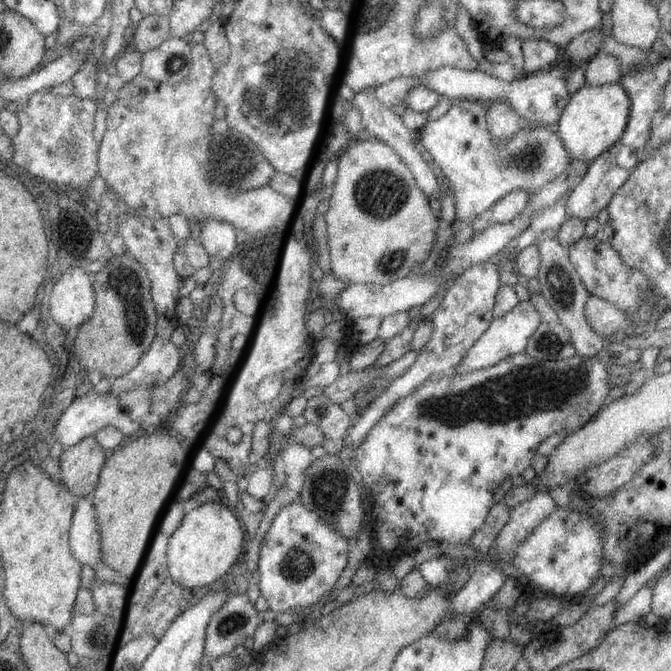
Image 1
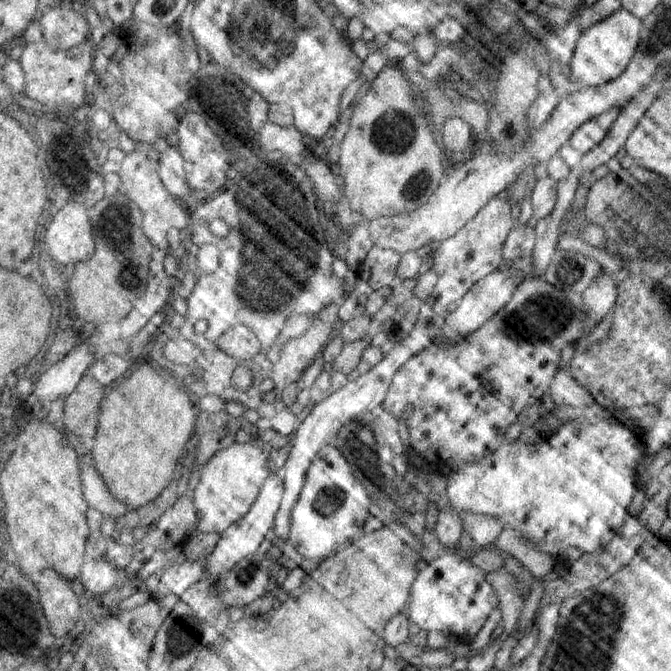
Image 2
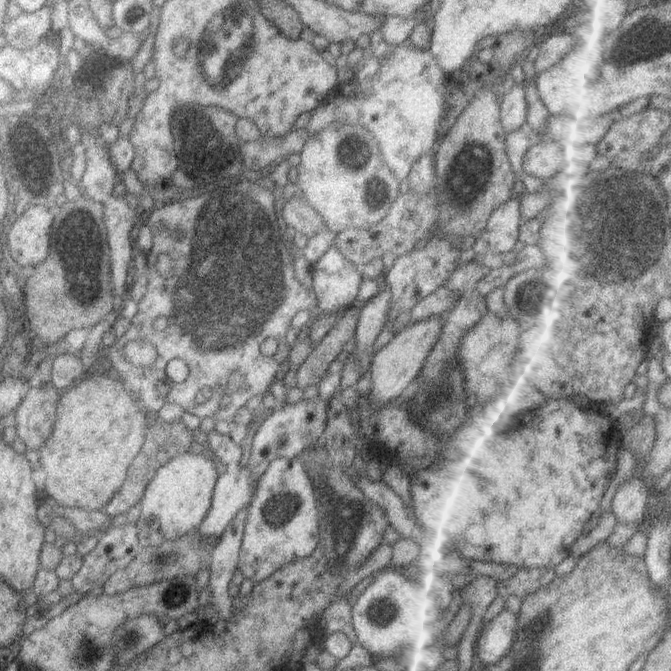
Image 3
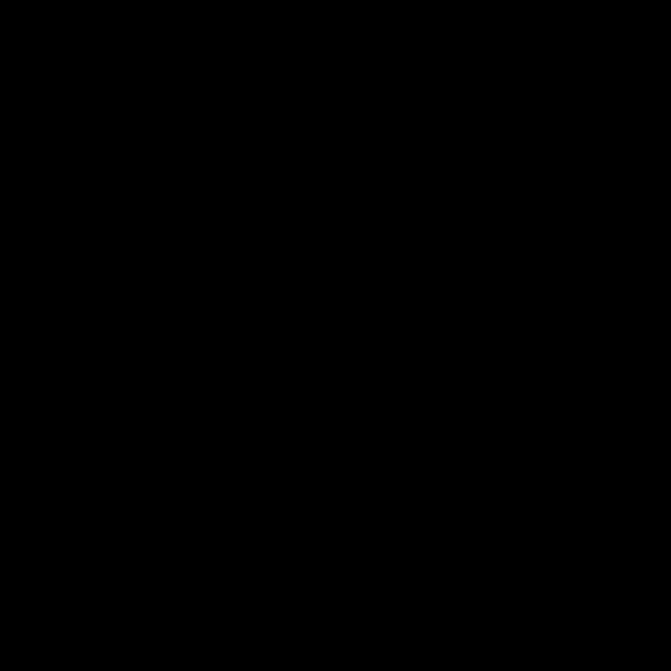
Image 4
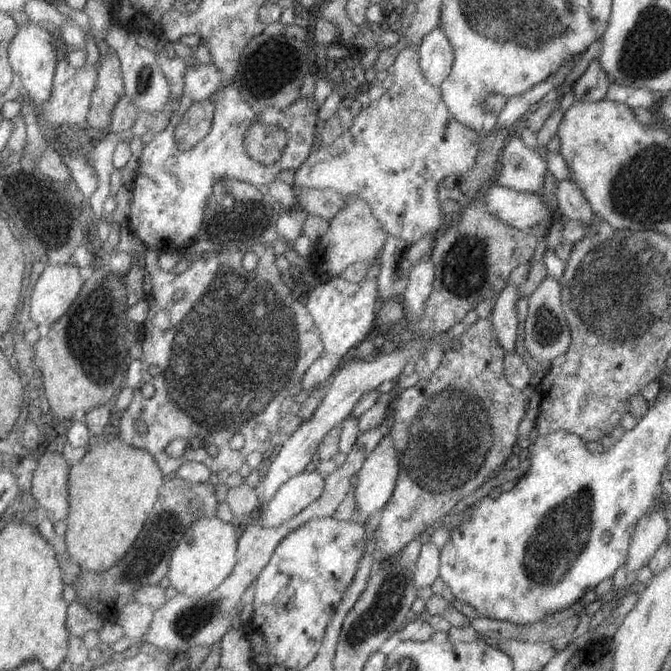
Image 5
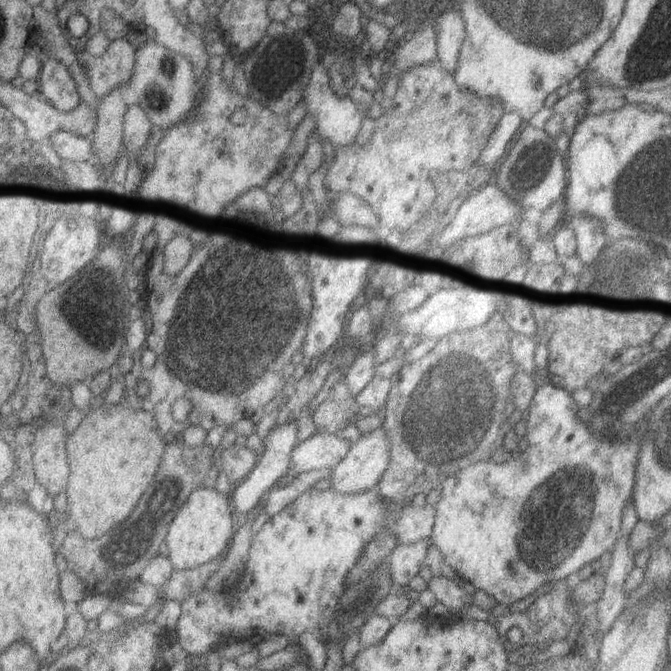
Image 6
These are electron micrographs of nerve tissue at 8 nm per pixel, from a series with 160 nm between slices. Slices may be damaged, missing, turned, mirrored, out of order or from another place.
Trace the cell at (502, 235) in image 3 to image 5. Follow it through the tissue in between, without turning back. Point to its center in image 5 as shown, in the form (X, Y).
(504, 314)

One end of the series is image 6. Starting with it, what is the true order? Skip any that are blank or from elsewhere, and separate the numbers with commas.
6, 5, 3, 2, 1

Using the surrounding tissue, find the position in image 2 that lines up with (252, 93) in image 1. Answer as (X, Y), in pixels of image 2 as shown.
(240, 21)

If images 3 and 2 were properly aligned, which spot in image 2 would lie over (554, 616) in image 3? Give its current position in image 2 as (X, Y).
(604, 612)

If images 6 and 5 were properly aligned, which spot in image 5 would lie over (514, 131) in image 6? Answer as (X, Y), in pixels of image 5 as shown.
(502, 136)

